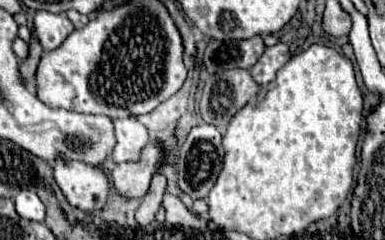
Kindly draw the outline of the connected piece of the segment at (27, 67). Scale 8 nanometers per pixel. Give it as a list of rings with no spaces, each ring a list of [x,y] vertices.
[[[30,41],[30,55],[26,61],[20,63],[20,69],[22,69],[22,77],[26,77],[26,83],[34,77],[36,73],[36,67],[38,67],[38,61],[40,61],[40,53],[42,53],[42,47],[38,45],[38,41]]]

